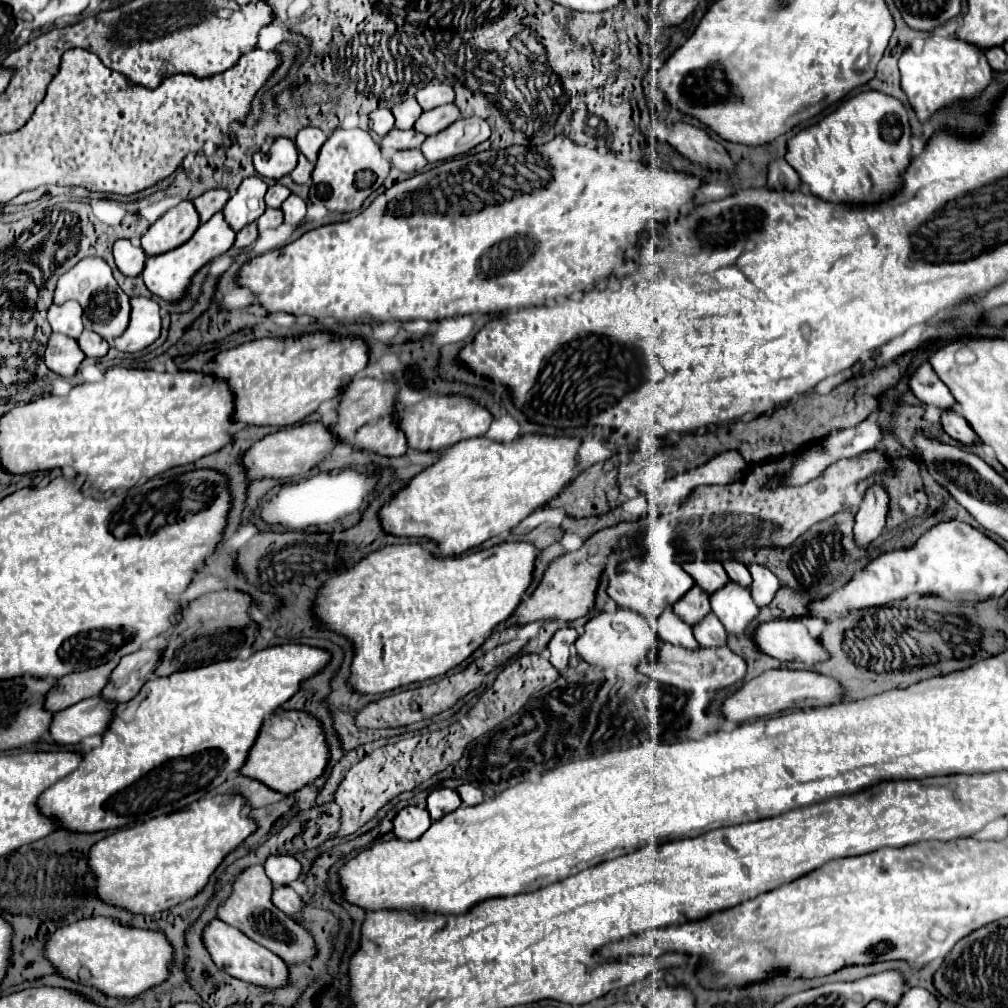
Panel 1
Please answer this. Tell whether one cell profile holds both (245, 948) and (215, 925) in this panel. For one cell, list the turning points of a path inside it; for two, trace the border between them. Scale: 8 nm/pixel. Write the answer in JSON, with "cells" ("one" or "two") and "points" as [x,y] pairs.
{"cells":"one","points":[[229,933]]}

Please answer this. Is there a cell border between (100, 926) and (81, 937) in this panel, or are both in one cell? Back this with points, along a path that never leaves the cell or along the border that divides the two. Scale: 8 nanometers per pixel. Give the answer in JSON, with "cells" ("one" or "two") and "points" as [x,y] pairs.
{"cells":"one","points":[[90,934]]}

